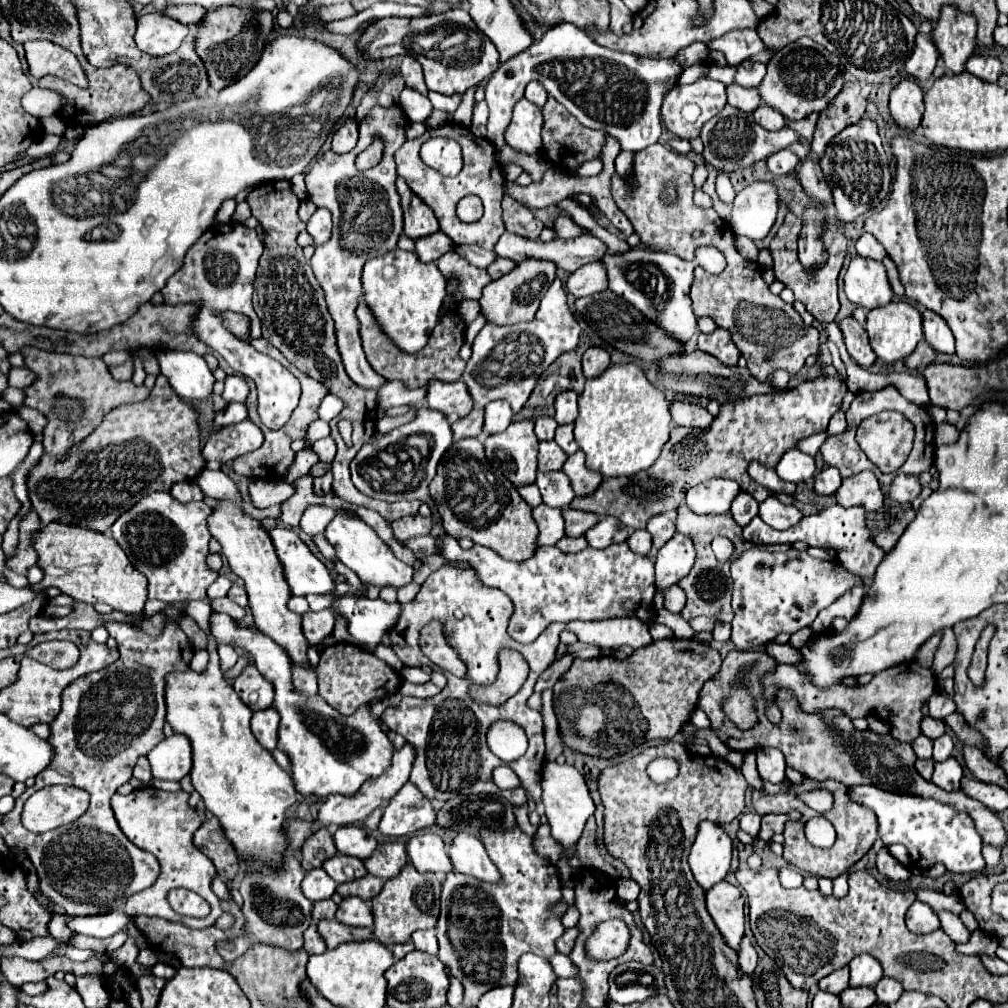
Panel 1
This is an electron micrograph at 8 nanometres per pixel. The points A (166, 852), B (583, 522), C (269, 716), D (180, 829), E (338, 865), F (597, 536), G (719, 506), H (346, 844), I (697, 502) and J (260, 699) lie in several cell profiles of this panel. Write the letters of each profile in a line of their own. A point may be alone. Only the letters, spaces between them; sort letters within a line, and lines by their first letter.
A D
B
C
E
F
G I
H
J

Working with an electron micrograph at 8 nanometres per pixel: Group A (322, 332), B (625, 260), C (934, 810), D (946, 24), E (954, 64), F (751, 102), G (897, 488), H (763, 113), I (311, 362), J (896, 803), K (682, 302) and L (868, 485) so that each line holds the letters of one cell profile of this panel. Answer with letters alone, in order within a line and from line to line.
A I
B K
C J
D E
F
G
H
L

